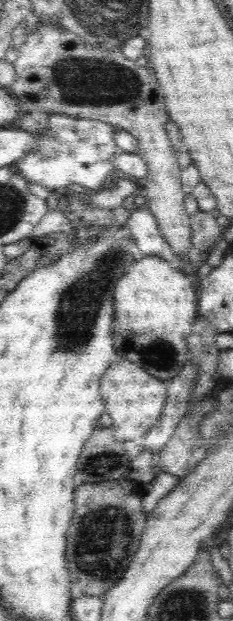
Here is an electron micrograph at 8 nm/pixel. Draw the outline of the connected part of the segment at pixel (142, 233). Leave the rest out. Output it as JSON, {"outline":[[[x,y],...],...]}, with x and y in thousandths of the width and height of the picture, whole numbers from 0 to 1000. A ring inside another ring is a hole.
{"outline":[[[575,333],[575,338],[558,341],[541,364],[618,414],[678,412],[704,420],[764,428],[764,417],[682,372],[661,346],[631,335]]]}

